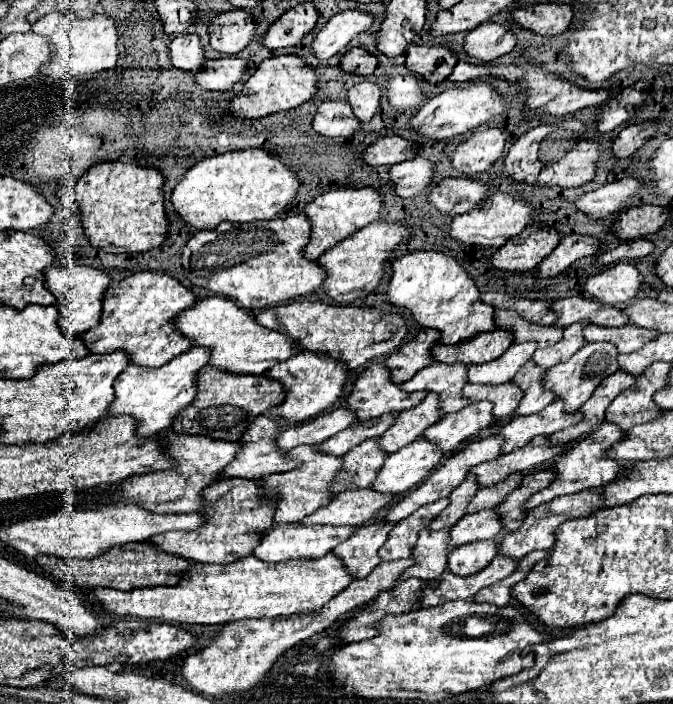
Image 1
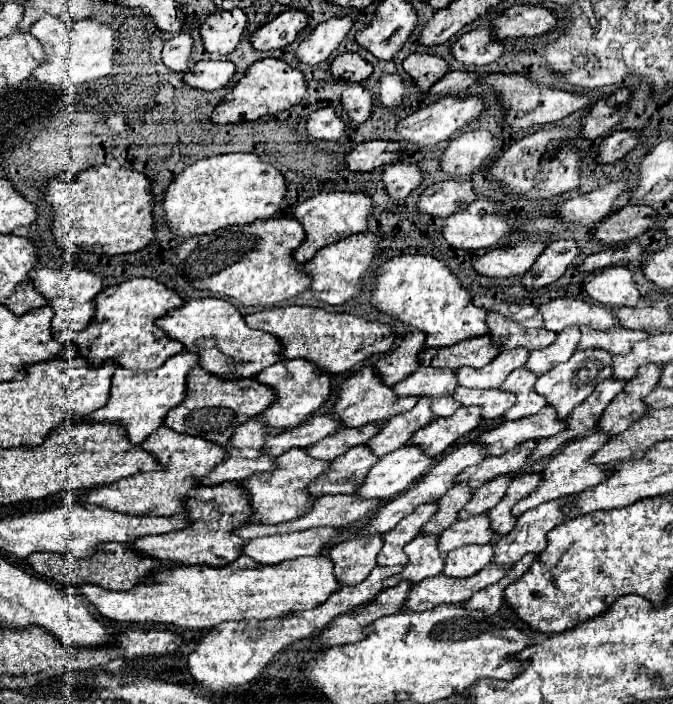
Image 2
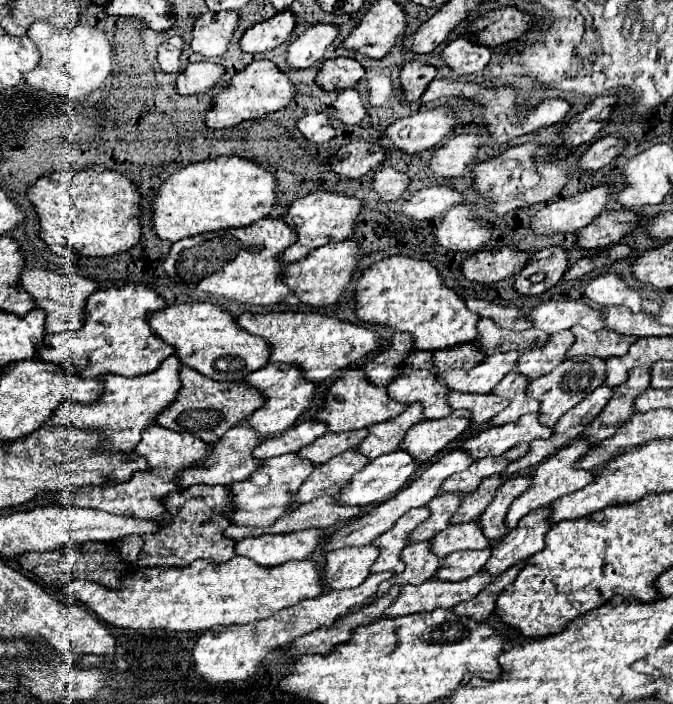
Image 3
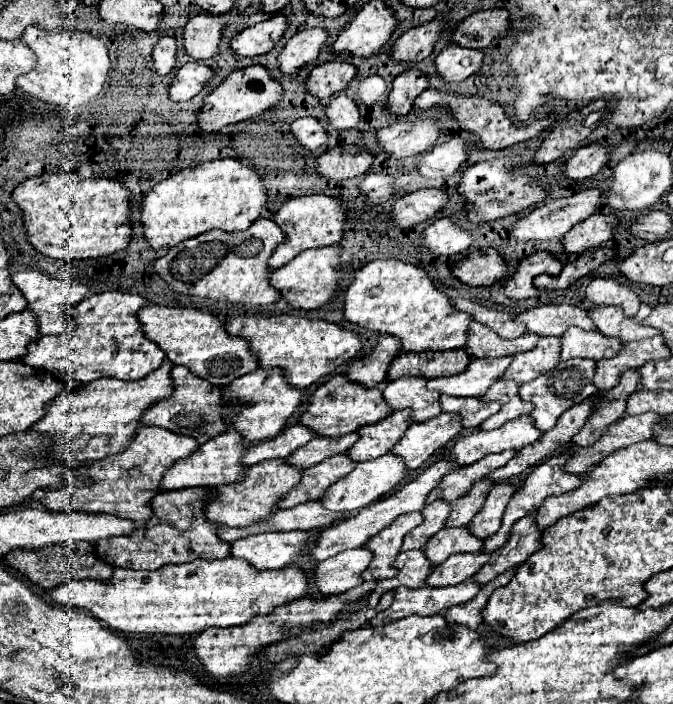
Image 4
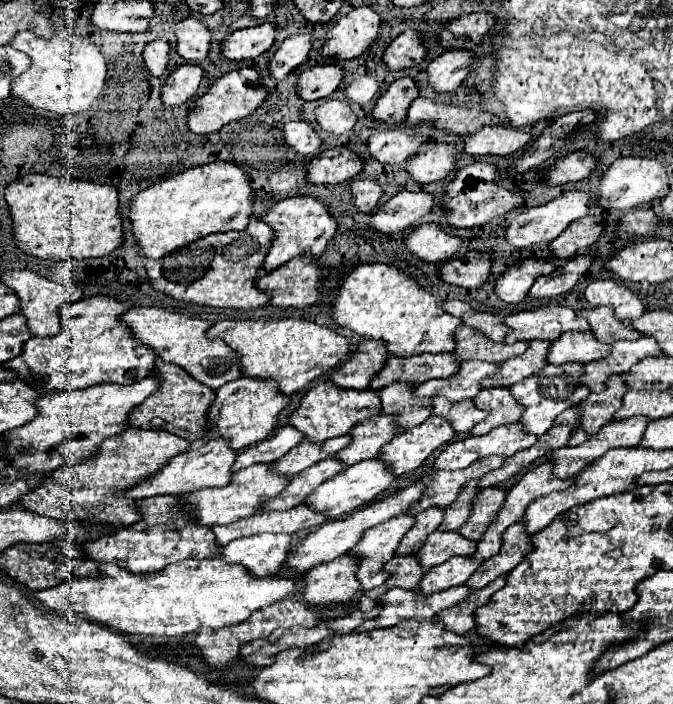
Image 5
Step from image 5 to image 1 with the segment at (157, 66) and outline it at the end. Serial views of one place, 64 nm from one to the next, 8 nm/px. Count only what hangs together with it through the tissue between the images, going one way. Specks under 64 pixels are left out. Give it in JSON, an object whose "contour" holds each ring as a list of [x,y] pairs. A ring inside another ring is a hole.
{"contour":[[[196,34],[176,36],[170,44],[170,56],[172,56],[172,66],[190,72],[200,72],[206,60],[204,46]]]}

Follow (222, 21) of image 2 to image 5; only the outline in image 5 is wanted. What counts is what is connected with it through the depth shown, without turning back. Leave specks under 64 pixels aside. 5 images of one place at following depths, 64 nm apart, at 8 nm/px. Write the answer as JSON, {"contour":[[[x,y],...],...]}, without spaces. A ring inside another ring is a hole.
{"contour":[[[186,18],[178,22],[176,26],[176,52],[190,60],[190,62],[200,62],[208,56],[210,52],[210,42],[212,42],[212,30],[196,18]]]}

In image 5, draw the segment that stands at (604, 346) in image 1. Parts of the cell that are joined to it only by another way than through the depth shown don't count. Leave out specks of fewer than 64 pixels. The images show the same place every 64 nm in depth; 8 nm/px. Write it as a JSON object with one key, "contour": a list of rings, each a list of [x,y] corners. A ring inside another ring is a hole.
{"contour":[[[548,364],[536,376],[530,376],[528,380],[522,380],[512,386],[512,394],[516,396],[516,400],[522,406],[526,406],[526,412],[520,418],[526,432],[542,436],[552,428],[560,412],[564,412],[570,406],[578,406],[584,400],[584,396],[592,392],[588,386],[580,384],[580,372],[584,372],[584,364],[562,364],[562,366]]]}

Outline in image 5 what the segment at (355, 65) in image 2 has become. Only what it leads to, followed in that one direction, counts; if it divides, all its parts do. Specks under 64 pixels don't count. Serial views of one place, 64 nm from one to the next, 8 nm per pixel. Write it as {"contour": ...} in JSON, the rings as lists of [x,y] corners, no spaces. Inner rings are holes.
{"contour":[[[318,64],[300,74],[298,94],[304,100],[320,100],[332,96],[344,80],[346,72],[340,64]]]}

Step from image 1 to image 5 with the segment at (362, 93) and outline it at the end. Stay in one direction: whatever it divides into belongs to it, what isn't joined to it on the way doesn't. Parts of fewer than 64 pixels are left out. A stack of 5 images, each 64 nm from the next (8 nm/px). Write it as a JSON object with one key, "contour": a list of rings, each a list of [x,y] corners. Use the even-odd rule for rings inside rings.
{"contour":[[[326,100],[320,108],[316,108],[318,124],[332,134],[346,134],[356,124],[356,114],[352,104],[346,100]]]}

